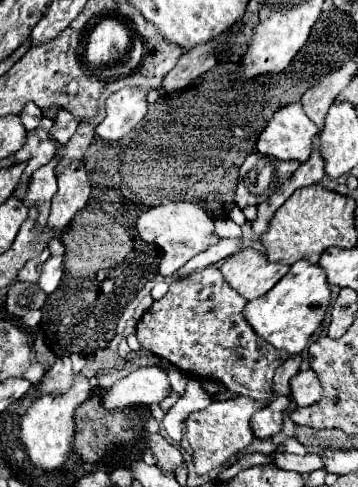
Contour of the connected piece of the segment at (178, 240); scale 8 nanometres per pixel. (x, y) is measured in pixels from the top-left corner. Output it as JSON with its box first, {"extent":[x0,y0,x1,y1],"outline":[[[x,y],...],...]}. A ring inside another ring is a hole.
{"extent":[136,203,218,277],"outline":[[[166,203],[166,205],[150,207],[136,221],[136,229],[138,229],[138,235],[146,243],[154,243],[164,251],[162,261],[160,261],[160,275],[164,277],[170,277],[176,269],[180,269],[194,255],[218,243],[218,237],[214,235],[212,219],[196,203]]]}

